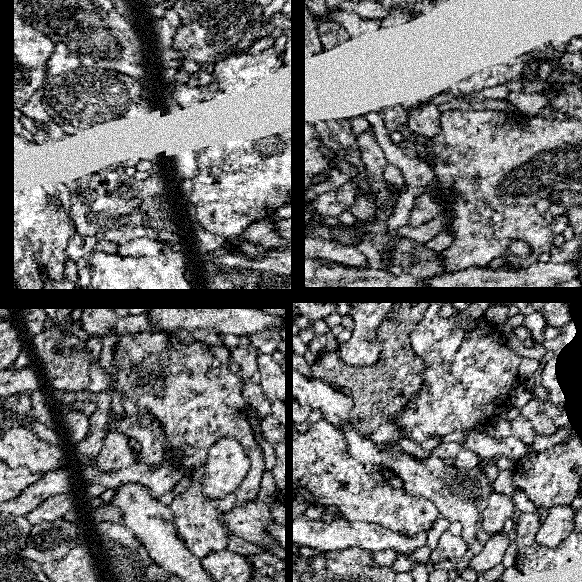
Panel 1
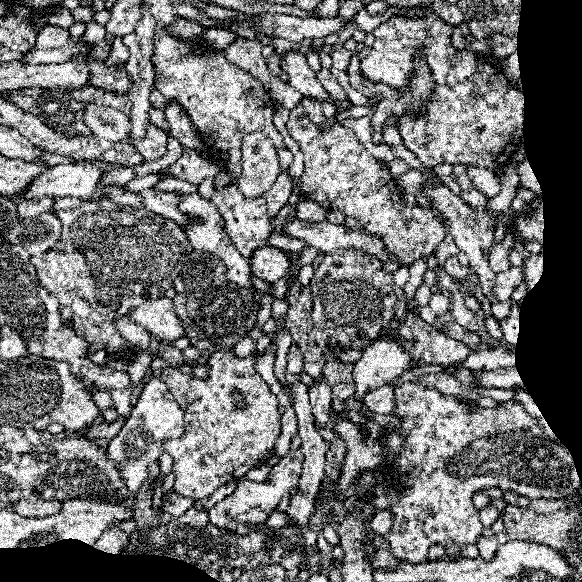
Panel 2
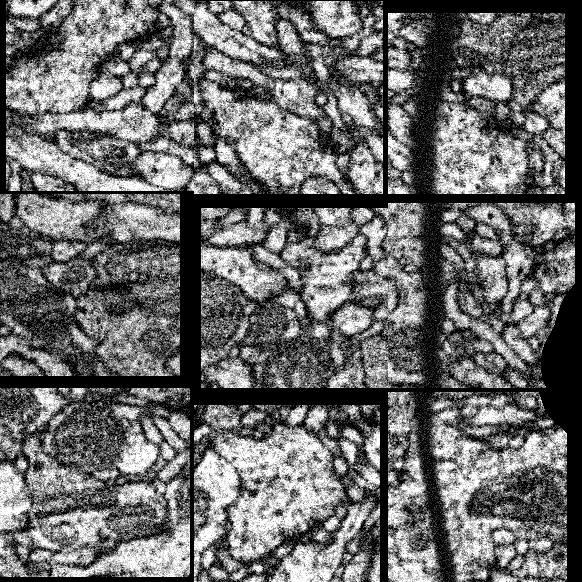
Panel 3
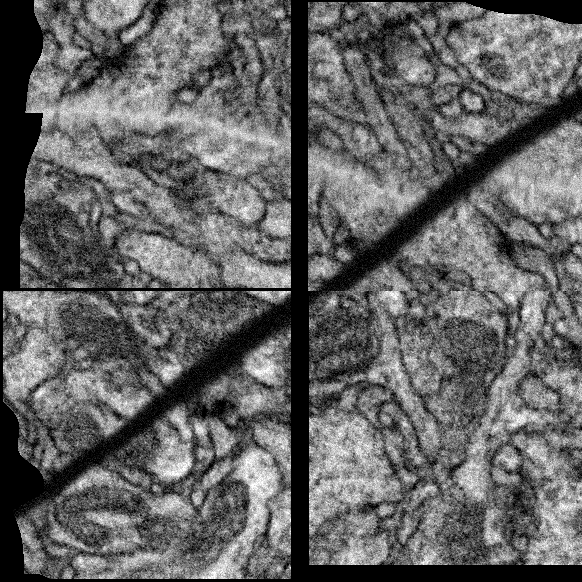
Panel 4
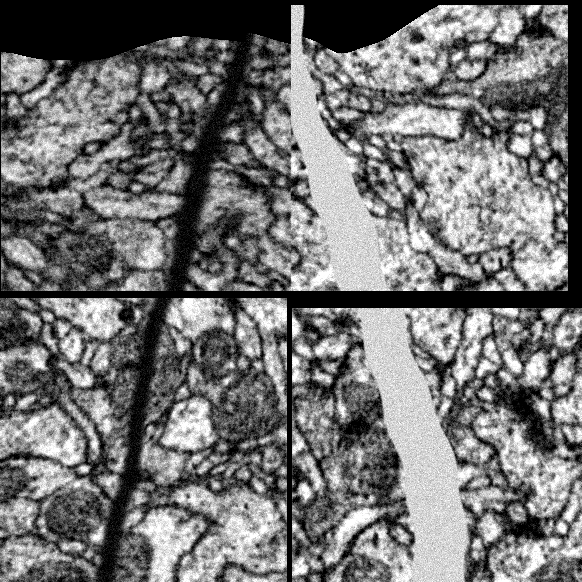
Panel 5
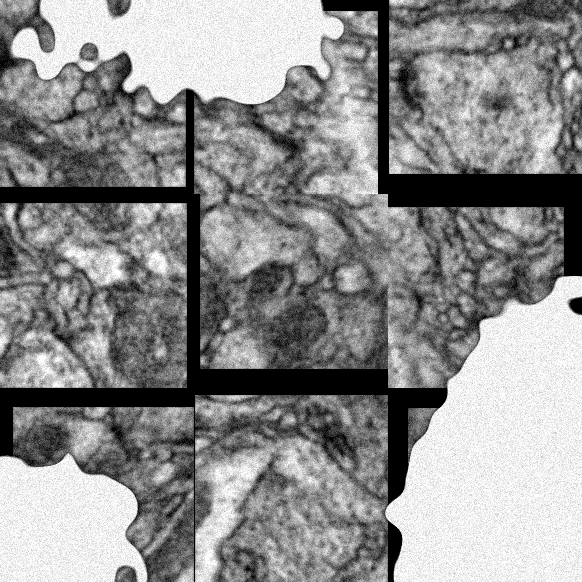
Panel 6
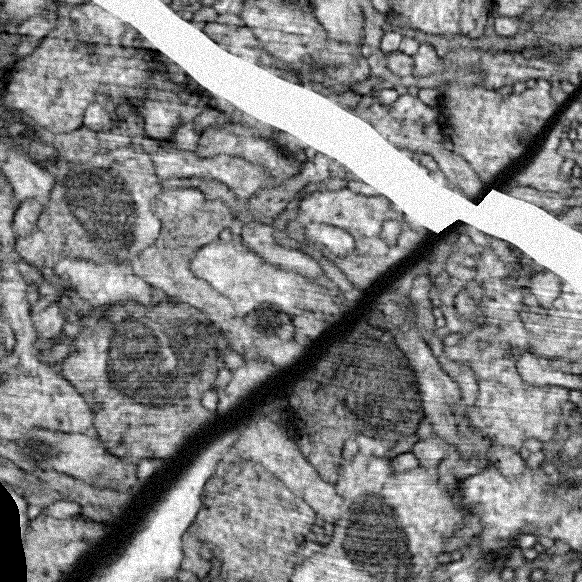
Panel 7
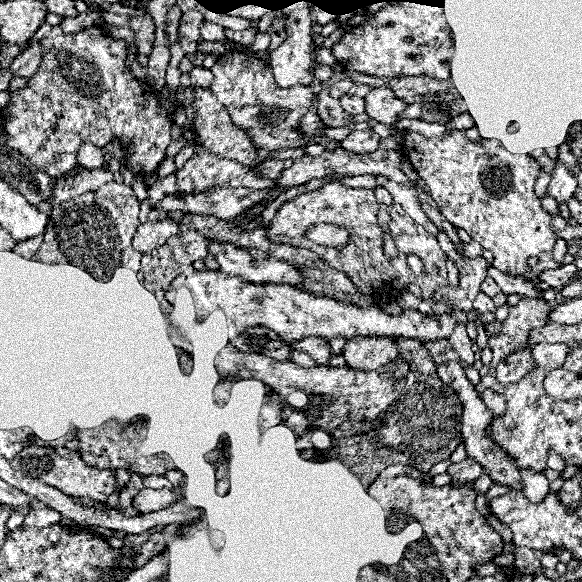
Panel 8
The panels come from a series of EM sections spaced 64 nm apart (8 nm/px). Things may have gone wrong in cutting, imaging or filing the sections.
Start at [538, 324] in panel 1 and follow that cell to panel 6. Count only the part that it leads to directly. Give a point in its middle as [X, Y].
[573, 82]

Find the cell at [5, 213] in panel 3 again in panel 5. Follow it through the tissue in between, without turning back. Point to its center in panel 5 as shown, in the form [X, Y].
[18, 282]

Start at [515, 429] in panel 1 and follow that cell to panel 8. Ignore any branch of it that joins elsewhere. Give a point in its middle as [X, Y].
[487, 194]

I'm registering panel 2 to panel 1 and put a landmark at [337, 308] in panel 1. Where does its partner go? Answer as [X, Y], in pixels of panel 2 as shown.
[361, 24]

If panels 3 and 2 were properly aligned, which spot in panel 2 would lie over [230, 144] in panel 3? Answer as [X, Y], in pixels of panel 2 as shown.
[177, 96]

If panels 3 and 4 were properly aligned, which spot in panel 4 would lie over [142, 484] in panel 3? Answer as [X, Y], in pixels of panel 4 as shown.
[177, 495]

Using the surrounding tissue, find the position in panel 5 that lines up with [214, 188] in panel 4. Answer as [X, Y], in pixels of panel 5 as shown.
[112, 235]

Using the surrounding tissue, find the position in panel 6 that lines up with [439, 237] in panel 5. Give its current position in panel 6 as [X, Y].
[434, 153]

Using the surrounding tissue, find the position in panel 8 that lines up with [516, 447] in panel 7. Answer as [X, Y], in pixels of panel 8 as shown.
[541, 465]

